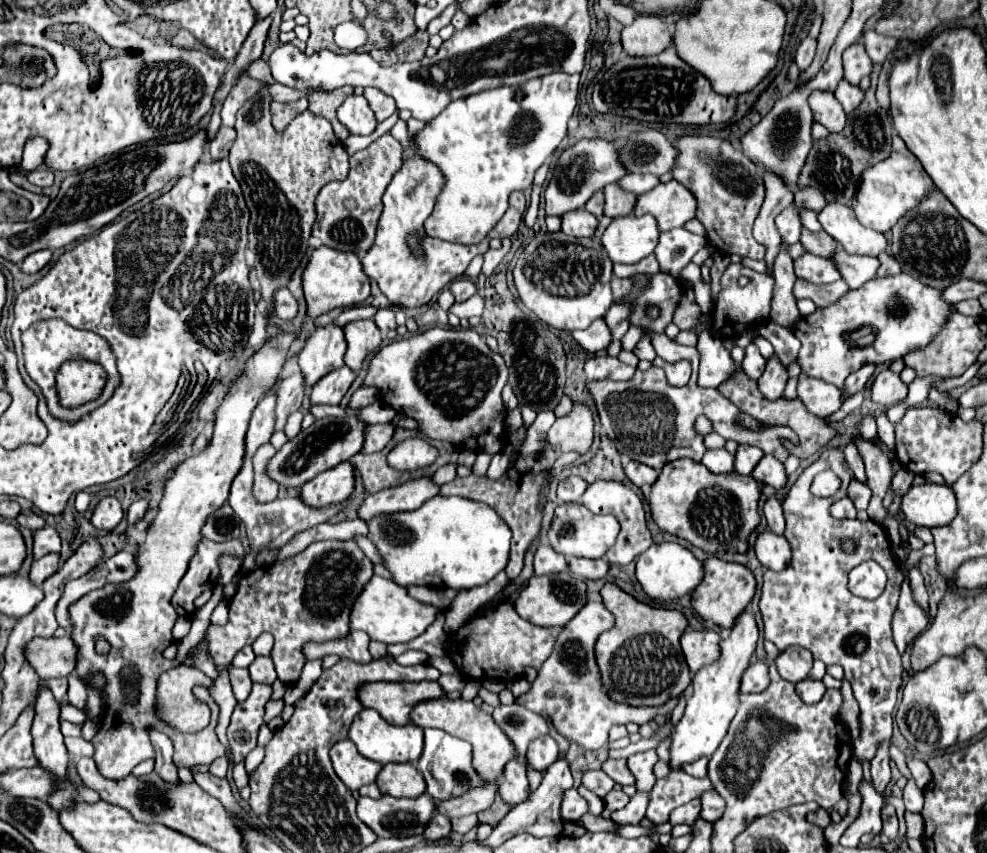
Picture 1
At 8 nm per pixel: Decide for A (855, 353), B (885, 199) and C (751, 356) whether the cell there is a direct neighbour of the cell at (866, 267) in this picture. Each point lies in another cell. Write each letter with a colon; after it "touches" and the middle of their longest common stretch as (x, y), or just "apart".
A: touches (863, 284)
B: apart
C: apart

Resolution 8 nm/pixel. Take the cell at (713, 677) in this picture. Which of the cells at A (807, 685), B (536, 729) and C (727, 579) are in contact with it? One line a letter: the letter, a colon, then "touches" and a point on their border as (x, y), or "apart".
A: apart
B: apart
C: touches (737, 616)

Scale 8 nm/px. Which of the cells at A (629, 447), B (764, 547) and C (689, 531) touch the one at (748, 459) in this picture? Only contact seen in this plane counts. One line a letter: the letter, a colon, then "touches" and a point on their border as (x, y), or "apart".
A: touches (754, 446)
B: apart
C: touches (741, 474)

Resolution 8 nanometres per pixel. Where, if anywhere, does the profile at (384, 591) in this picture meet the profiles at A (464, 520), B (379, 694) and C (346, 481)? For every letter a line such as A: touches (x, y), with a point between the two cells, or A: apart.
A: touches (399, 584)
B: apart
C: apart

